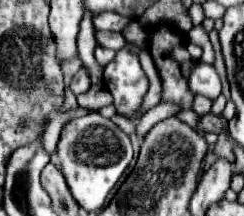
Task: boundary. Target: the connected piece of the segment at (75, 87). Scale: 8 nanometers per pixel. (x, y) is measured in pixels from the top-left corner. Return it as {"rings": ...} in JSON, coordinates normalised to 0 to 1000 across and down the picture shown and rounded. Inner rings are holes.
{"rings":[[[336,310],[336,319],[303,347],[303,366],[295,366],[295,384],[287,384],[287,421],[295,421],[303,440],[328,440],[328,431],[352,431],[361,403],[369,403],[369,366],[361,366],[352,319]]]}

